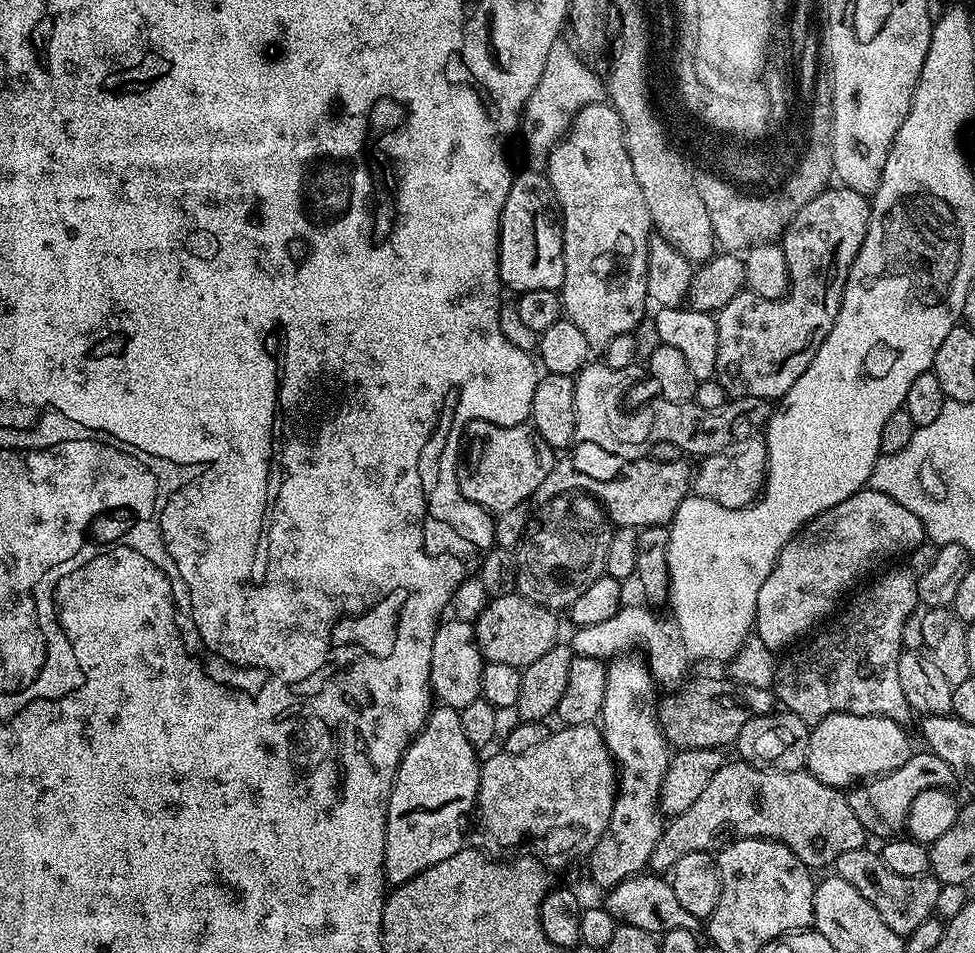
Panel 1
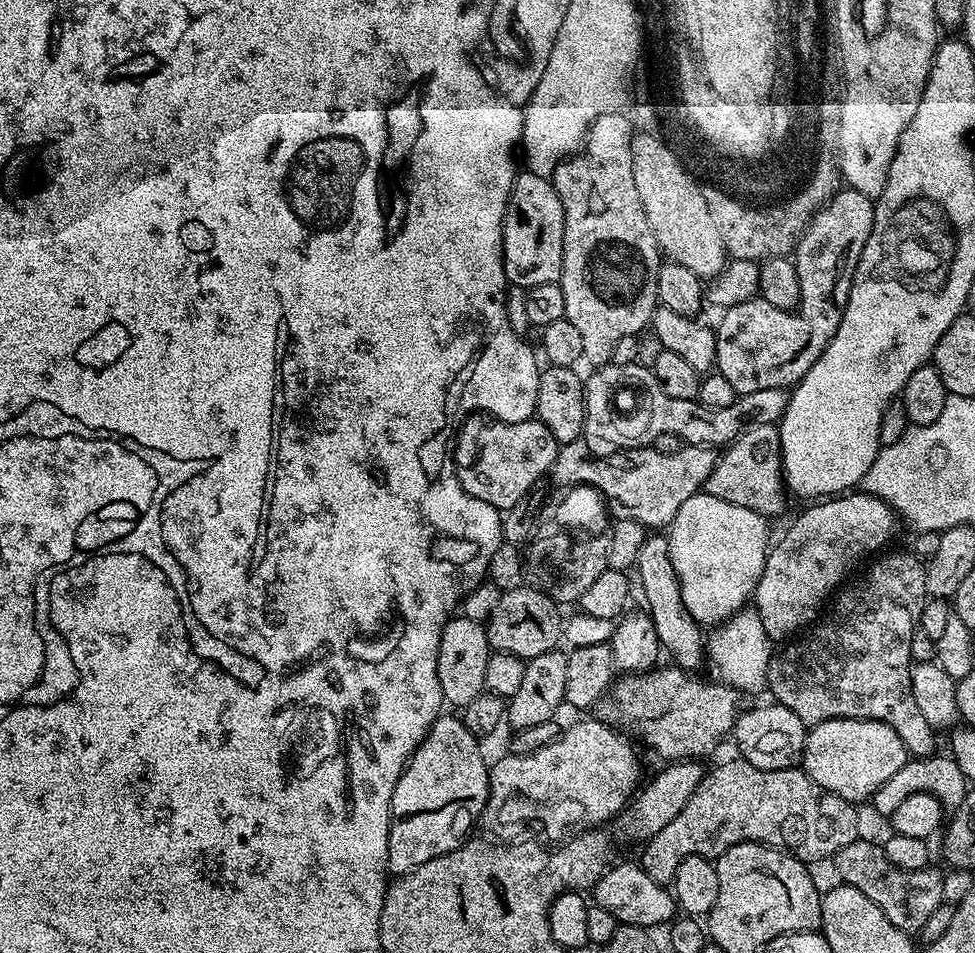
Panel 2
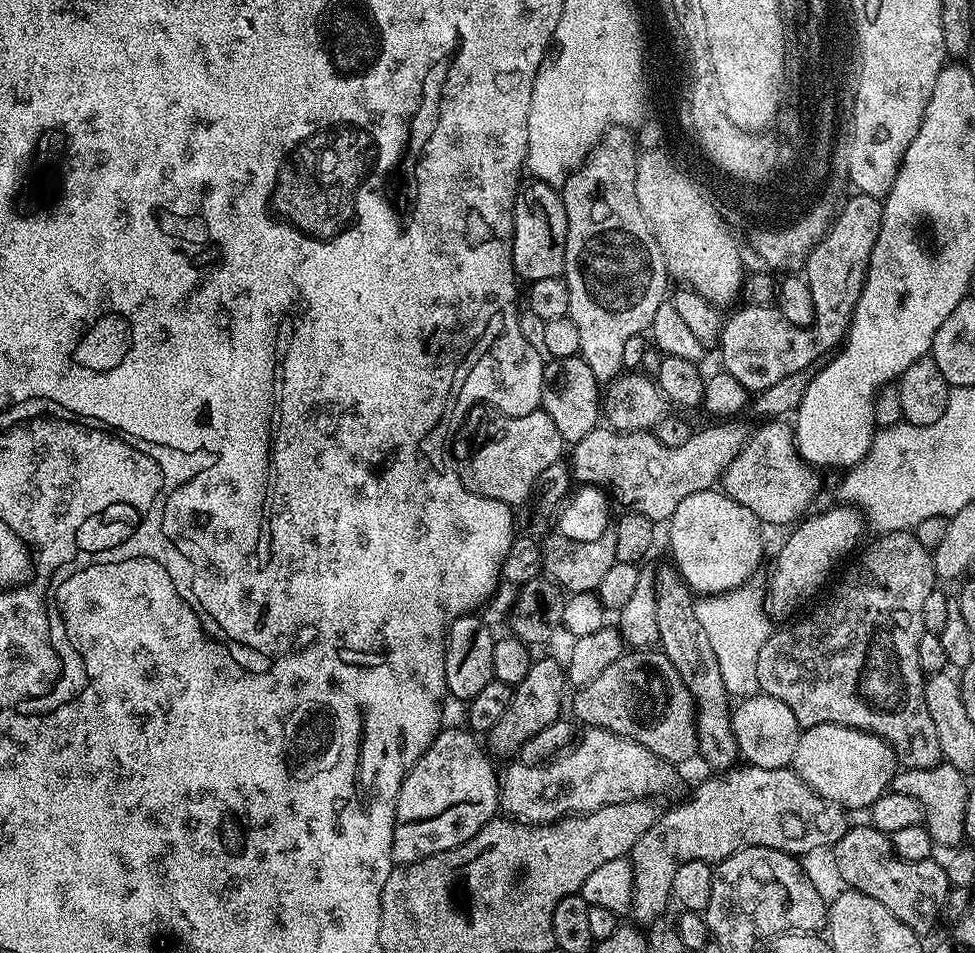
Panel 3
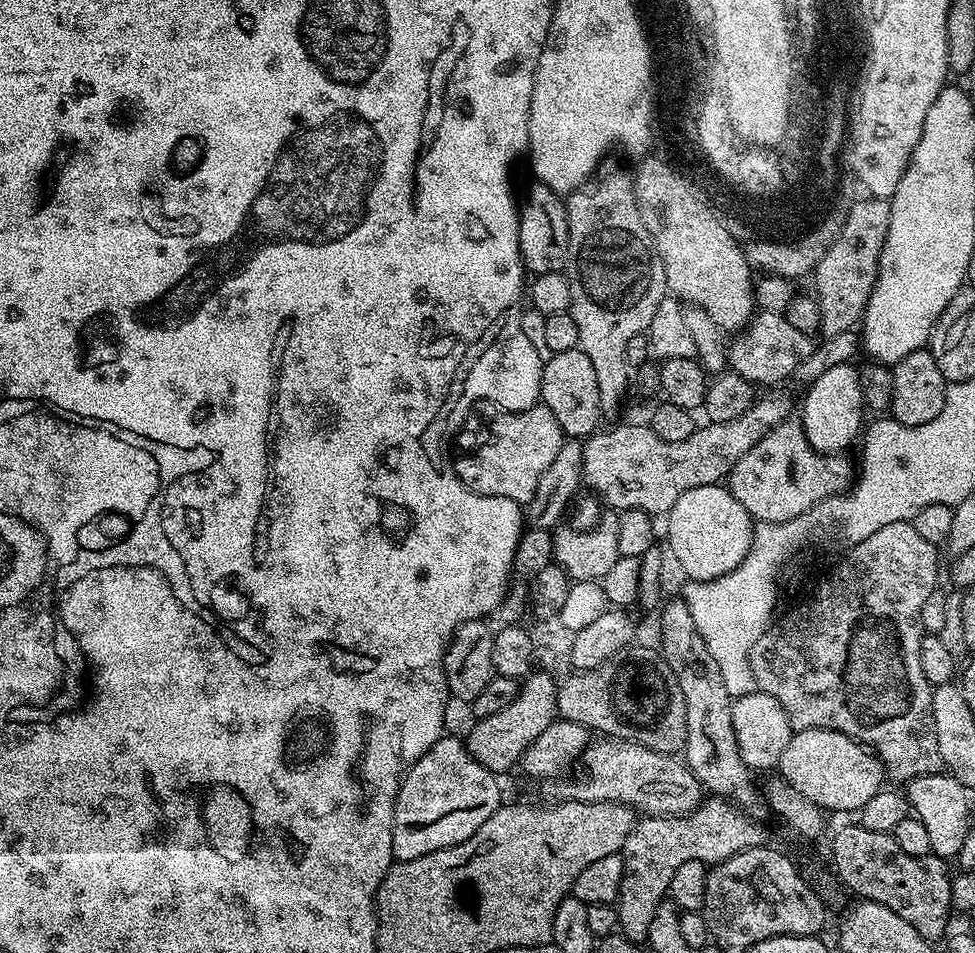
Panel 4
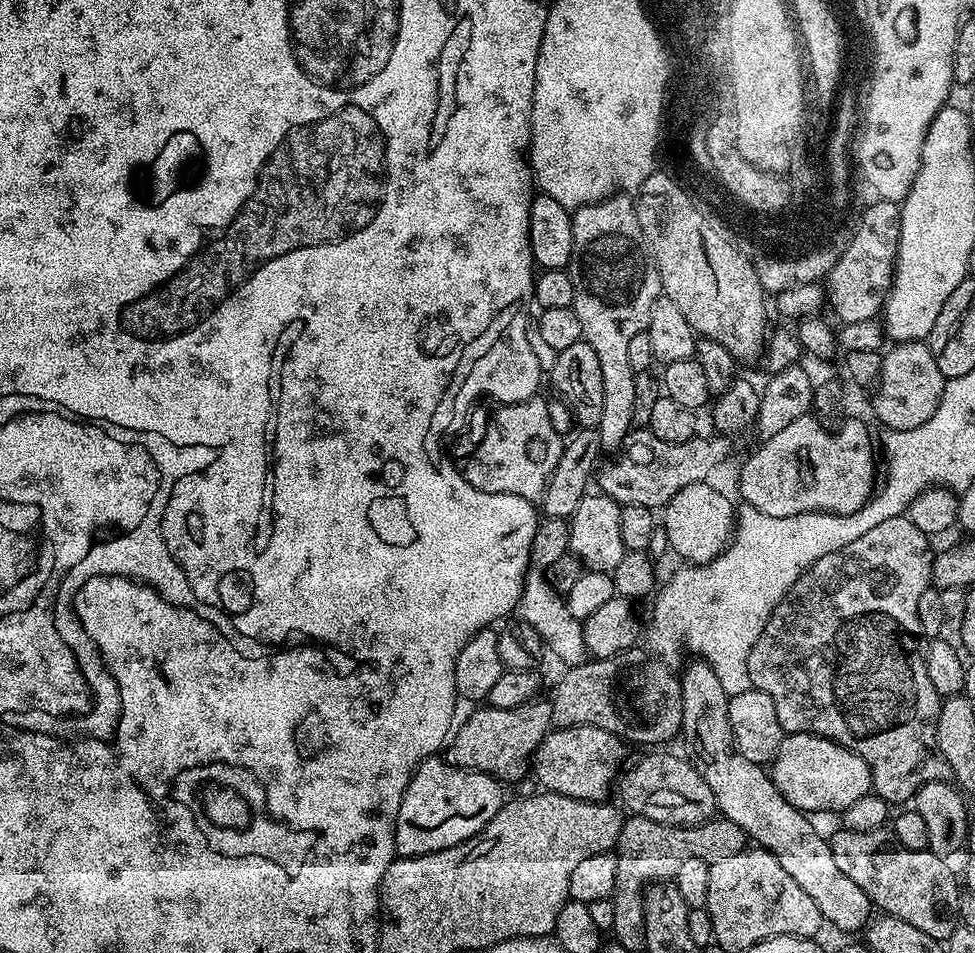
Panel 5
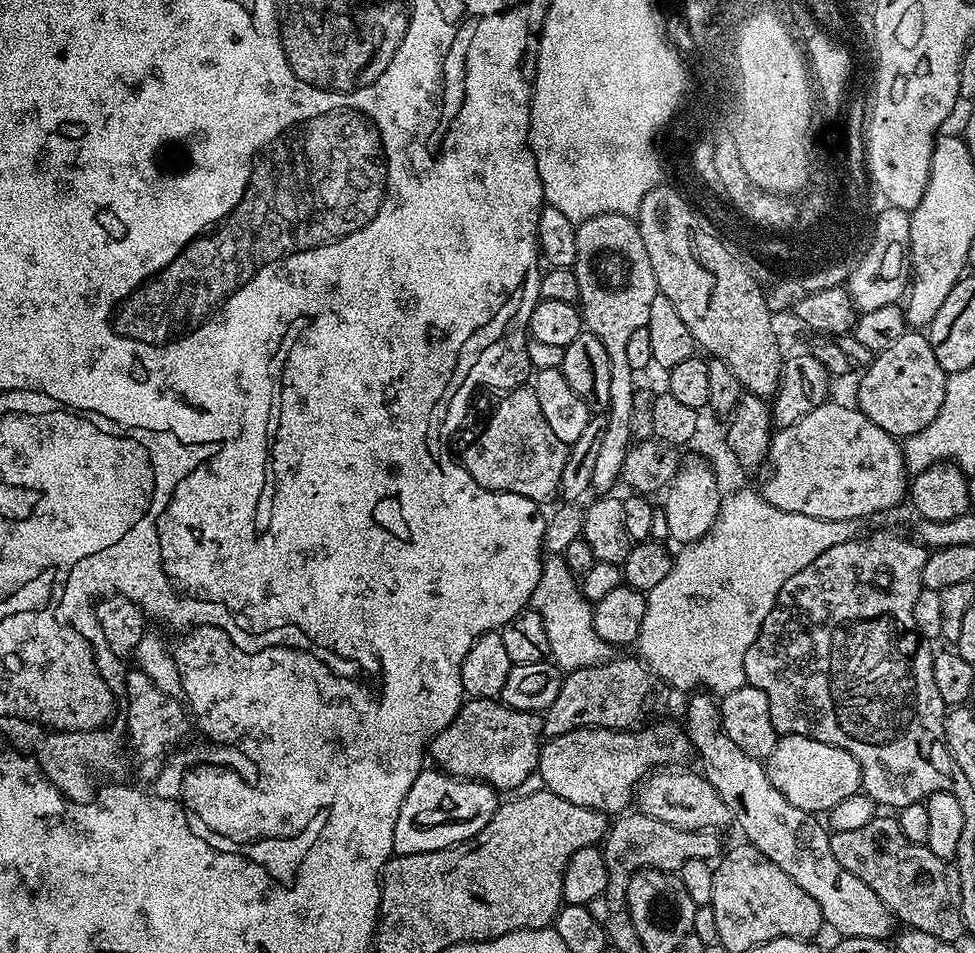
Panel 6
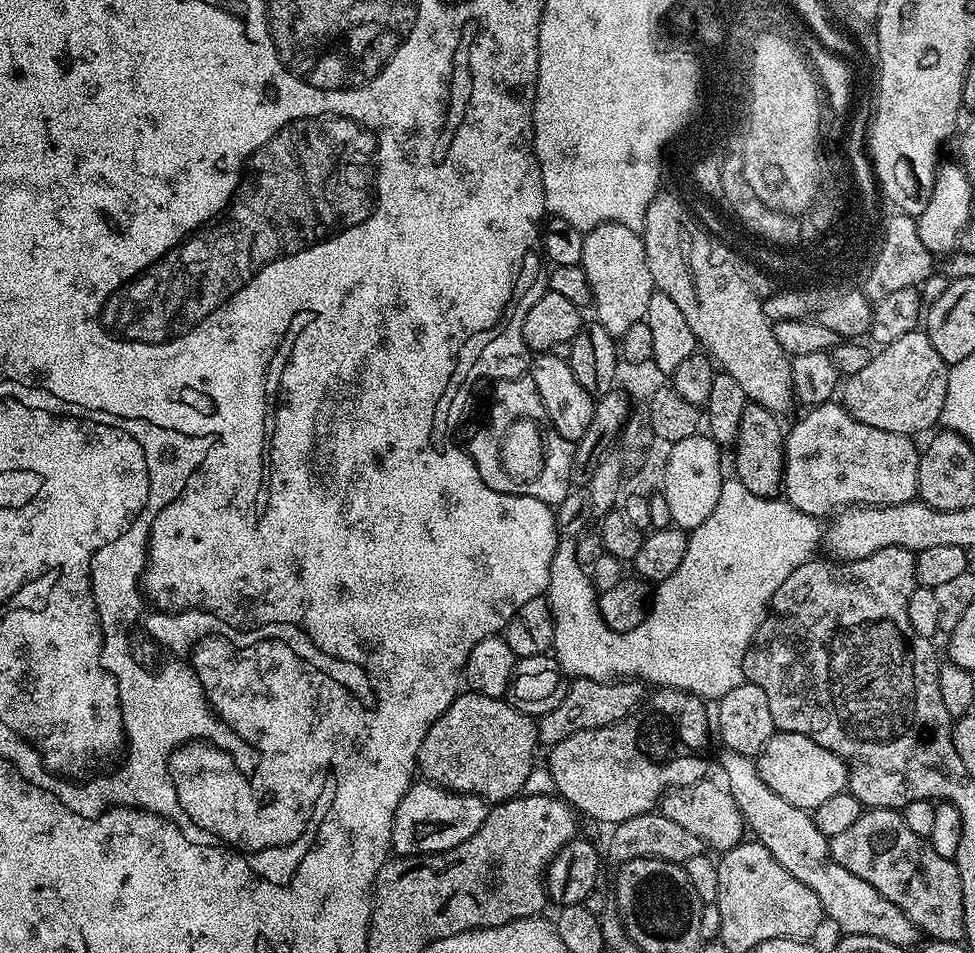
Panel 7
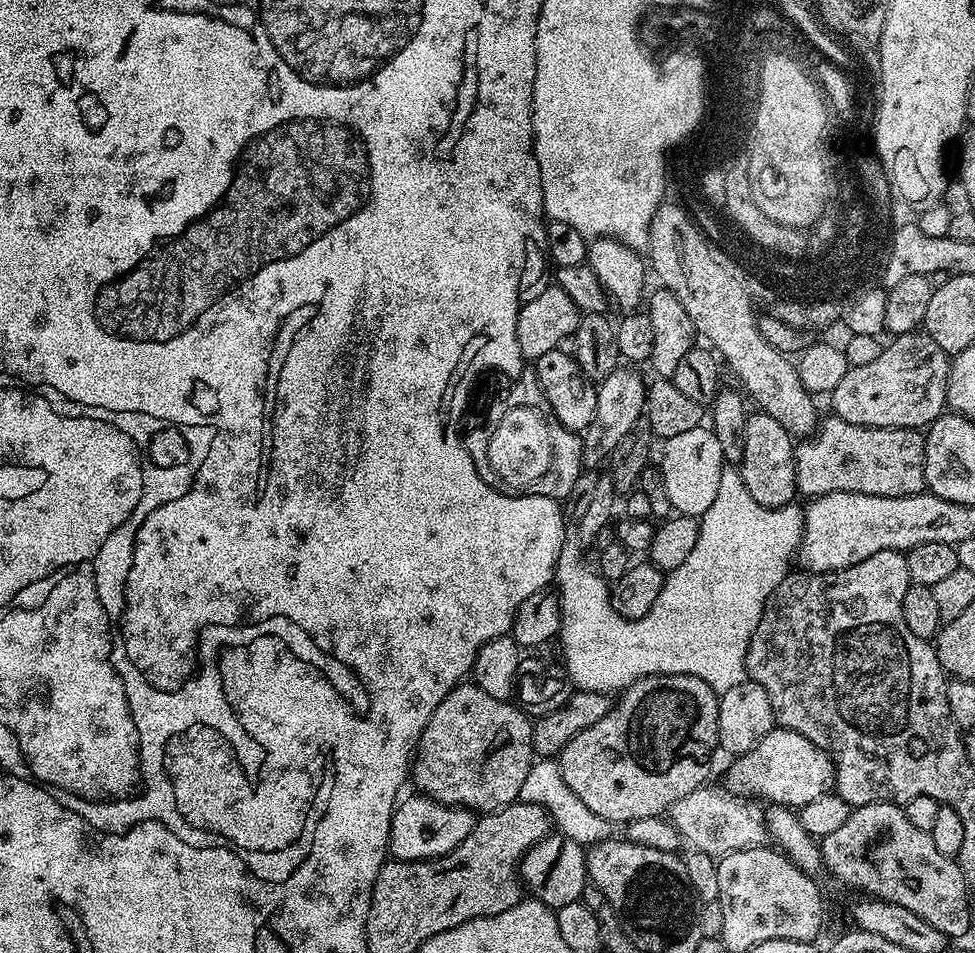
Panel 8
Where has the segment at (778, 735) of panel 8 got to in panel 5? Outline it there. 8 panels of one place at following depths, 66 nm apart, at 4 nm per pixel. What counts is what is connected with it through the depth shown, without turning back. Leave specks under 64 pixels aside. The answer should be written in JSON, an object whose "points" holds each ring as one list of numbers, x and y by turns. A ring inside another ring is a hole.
{"points":[[789,732,778,746,770,765,774,786,799,812,843,814,858,798,872,792,872,767,846,746,814,734]]}

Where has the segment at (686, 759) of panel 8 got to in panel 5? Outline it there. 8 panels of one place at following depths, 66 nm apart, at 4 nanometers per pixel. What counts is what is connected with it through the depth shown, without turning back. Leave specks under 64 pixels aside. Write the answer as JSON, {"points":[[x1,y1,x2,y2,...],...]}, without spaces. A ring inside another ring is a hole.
{"points":[[574,726,556,728,538,747,534,757,534,779,543,791,556,792,575,800,600,802,605,799,608,787,617,783,621,775,620,759,624,756,625,745,613,732,598,726]]}

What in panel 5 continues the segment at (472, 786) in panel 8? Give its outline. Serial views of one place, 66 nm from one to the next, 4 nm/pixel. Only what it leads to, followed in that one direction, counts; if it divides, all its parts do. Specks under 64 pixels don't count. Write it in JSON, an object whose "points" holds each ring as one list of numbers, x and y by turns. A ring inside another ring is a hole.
{"points":[[537,698,529,704,523,704,521,708,510,710,491,706,477,708,480,709,473,716,466,717,461,728,459,725,455,729,446,748,447,759,459,768,485,772,487,776,493,776,495,780,501,782,519,781,527,773,524,772,527,768,529,771,536,747,542,743,553,727,551,699]]}

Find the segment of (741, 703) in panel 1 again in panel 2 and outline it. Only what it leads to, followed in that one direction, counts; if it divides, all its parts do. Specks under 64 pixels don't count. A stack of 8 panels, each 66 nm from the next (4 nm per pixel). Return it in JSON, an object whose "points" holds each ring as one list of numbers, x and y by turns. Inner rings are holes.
{"points":[[657,666,647,672,624,674,613,679,599,702,594,705,595,715,604,724,613,725,628,734,633,732,638,739,645,740,664,762,705,758,704,756,710,755,723,742,727,732,729,735,735,729,736,718,742,711,741,693,723,682,703,684,683,668,664,667]]}

